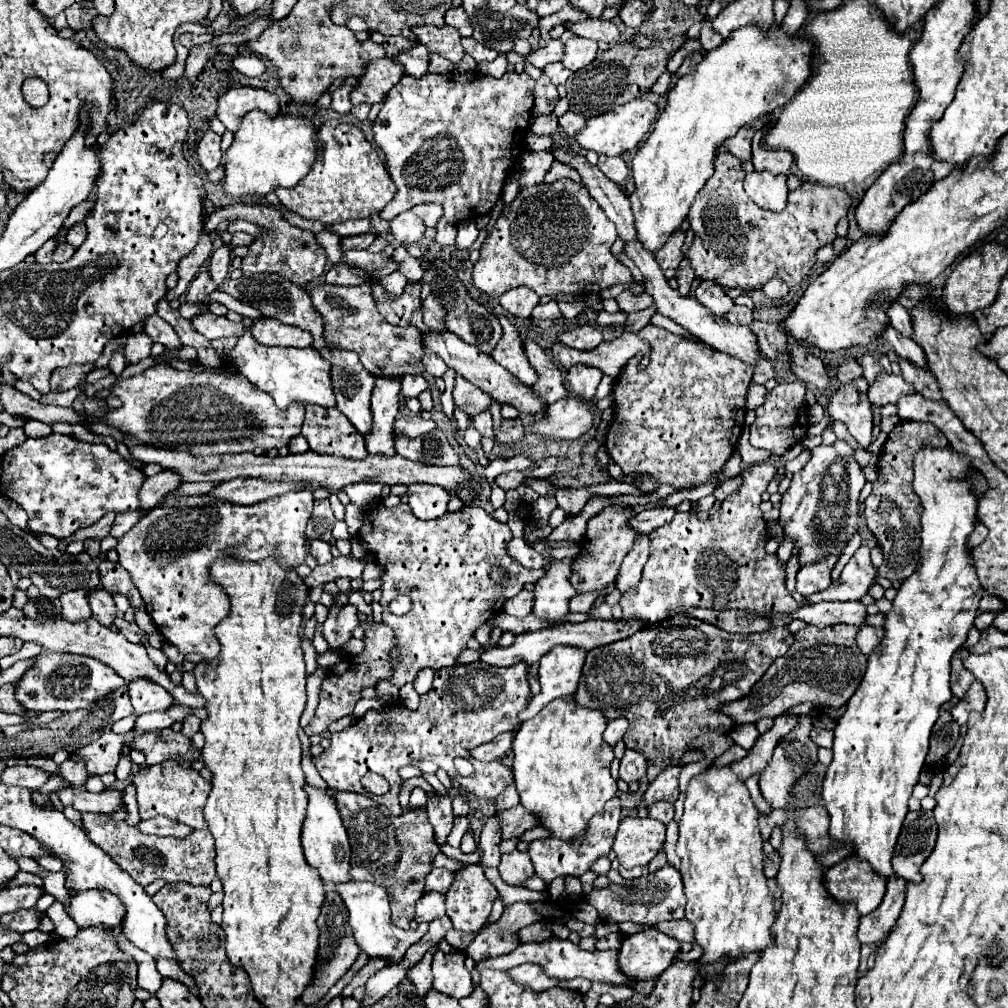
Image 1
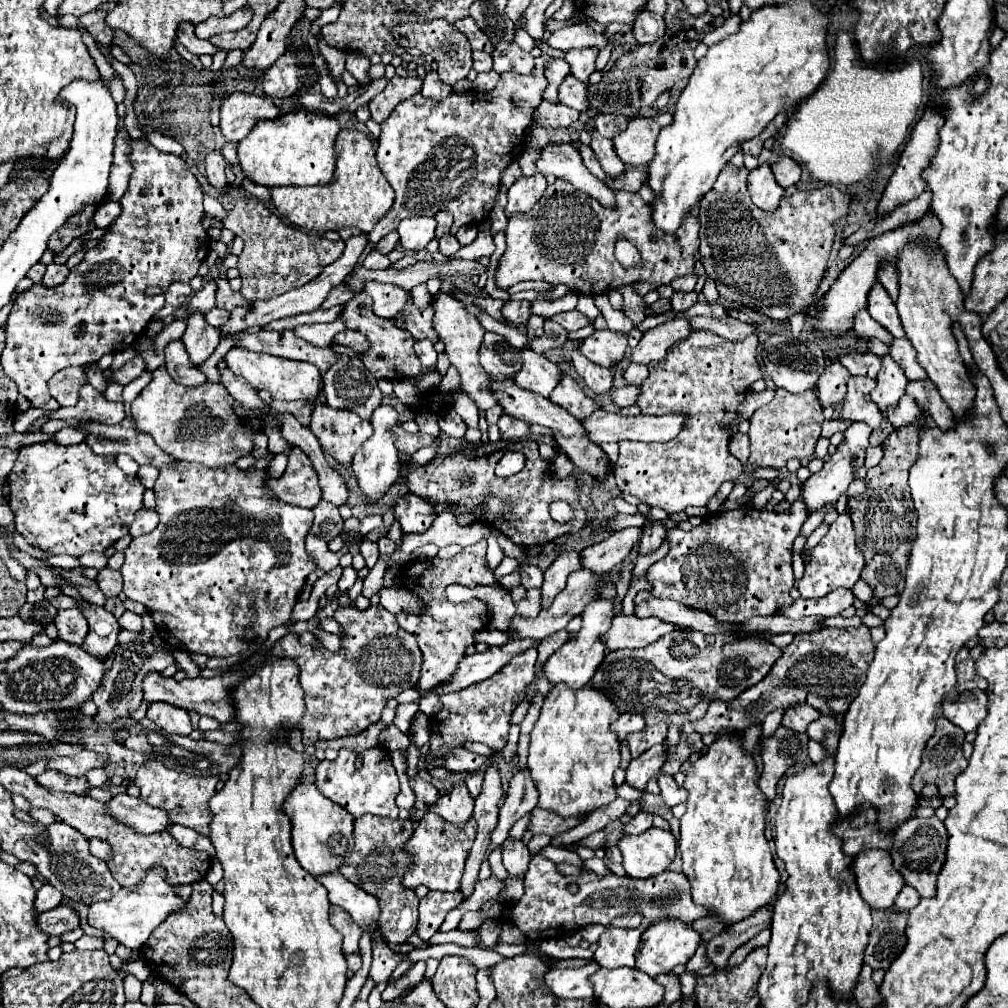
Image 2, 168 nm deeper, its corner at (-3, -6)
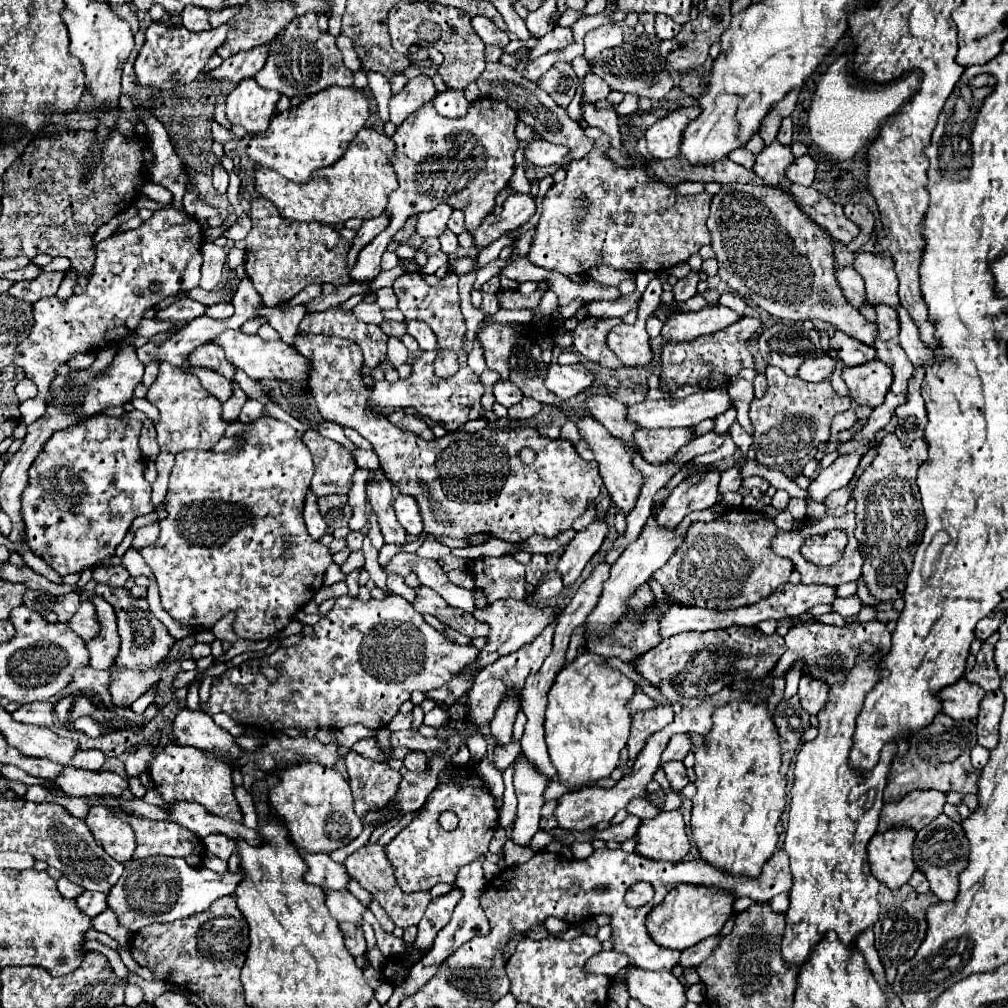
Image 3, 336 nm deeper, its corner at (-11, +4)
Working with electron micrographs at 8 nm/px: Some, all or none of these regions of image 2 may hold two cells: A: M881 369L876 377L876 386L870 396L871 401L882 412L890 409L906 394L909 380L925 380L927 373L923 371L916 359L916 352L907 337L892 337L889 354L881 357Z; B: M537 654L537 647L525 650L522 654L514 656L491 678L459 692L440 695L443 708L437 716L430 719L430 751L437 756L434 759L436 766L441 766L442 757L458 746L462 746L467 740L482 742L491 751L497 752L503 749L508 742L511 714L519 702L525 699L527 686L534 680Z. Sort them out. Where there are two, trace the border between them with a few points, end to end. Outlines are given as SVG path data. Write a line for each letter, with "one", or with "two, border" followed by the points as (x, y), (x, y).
A: two, border (888, 354), (900, 365), (903, 373), (909, 379)
B: one

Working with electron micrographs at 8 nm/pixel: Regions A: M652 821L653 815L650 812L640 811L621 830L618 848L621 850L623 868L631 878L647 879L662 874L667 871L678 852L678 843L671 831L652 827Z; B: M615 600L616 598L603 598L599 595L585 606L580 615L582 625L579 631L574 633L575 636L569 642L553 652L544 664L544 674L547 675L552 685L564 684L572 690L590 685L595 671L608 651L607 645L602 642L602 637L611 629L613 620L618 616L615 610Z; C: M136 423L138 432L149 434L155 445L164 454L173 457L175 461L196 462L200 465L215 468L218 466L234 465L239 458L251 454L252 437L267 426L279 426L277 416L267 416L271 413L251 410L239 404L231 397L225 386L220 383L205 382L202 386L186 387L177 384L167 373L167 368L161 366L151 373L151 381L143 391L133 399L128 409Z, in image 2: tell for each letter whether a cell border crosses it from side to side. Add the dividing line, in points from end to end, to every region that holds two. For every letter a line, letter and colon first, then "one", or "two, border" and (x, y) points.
A: two, border (651, 827), (648, 827), (641, 833), (628, 834), (622, 837)
B: one
C: one

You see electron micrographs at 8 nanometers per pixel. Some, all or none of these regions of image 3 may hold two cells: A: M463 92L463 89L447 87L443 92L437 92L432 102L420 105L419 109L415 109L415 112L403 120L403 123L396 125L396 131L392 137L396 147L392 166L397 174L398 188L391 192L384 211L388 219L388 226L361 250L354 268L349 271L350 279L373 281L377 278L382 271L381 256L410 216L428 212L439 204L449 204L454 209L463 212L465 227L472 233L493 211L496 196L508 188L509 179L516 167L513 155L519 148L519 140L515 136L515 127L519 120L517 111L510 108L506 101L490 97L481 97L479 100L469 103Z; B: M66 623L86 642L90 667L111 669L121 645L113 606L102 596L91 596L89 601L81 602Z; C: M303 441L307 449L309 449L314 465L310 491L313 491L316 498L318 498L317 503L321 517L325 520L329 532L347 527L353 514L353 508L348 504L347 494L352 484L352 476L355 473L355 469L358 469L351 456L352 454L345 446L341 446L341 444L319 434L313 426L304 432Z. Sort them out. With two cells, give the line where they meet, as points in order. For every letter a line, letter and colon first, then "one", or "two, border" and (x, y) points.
A: two, border (432, 102), (432, 105), (442, 115), (448, 117), (463, 115), (470, 103)
B: two, border (89, 600), (96, 611), (99, 630), (86, 643)
C: two, border (346, 495), (330, 494), (318, 498)

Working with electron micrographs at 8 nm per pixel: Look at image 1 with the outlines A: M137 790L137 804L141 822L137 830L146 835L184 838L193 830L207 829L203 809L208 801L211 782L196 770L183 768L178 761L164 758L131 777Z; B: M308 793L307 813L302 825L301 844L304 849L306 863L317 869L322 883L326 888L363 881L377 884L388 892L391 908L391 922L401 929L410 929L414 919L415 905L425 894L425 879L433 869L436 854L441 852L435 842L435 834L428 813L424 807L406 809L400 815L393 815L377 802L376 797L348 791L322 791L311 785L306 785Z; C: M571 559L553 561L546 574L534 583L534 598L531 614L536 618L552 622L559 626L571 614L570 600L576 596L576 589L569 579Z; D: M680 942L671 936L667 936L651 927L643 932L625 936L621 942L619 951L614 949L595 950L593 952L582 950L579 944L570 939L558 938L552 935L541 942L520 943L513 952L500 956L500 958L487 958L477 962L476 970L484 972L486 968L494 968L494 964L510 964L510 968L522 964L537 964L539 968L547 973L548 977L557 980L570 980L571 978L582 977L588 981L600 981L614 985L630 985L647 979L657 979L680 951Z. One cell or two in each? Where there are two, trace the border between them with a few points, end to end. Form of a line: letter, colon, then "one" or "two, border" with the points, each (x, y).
A: two, border (142, 820), (155, 815), (164, 815), (193, 829)
B: two, border (333, 792), (332, 799), (335, 802), (337, 812), (348, 836), (351, 880)
C: one
D: two, border (618, 951), (617, 967), (633, 982)

